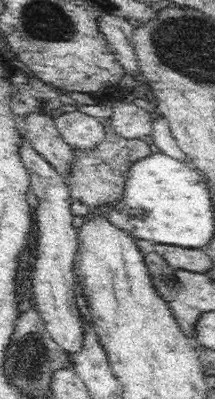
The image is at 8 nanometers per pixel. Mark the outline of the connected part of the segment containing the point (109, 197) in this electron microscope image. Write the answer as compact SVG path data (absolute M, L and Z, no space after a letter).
M111 117L106 120L105 139L92 151L75 151L74 167L69 177L71 183L72 201L80 201L95 209L110 205L116 209L122 203L125 187L129 176L129 169L139 159L152 155L151 141L143 138L126 138L120 135L111 122Z

